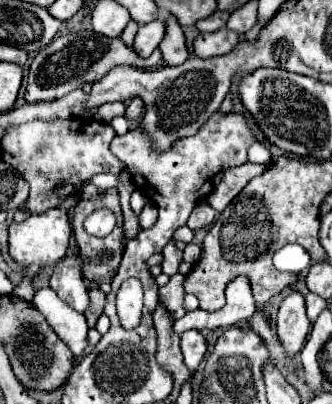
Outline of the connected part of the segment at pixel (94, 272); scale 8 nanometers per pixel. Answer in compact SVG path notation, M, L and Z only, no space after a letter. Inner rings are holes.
M108 190L106 192L106 196L102 198L102 200L98 200L98 202L90 202L90 200L80 200L78 204L76 204L76 208L74 208L74 222L72 222L72 230L74 230L74 236L76 236L76 242L78 242L78 248L80 248L80 256L82 256L82 260L84 260L84 278L88 280L88 282L92 282L92 284L102 284L102 282L112 282L112 278L114 278L114 274L116 274L116 268L118 268L118 264L120 264L120 260L122 260L122 234L124 234L123 227L123 218L122 218L122 210L120 205L120 200L118 200L118 190ZM100 206L108 206L108 210L114 210L114 214L116 214L117 224L106 236L106 238L94 238L94 236L90 236L90 234L86 234L86 230L84 230L84 220L86 220L86 216L90 216L96 208L100 208Z

